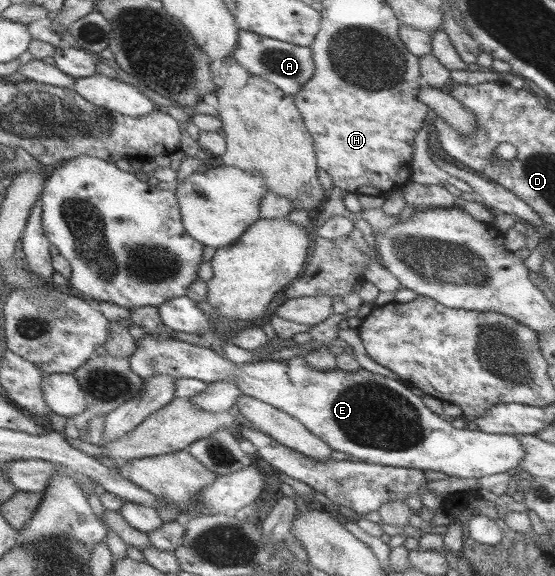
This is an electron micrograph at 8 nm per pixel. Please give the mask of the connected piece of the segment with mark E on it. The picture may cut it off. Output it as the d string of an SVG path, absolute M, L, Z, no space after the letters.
M146 334L142 340L136 342L136 349L128 359L130 370L138 377L147 379L154 375L168 375L178 378L195 378L207 384L232 380L238 386L244 397L251 397L277 410L297 418L306 429L326 442L332 450L344 452L354 460L363 460L380 466L398 468L416 468L416 470L434 470L444 472L448 476L458 478L482 478L490 474L518 472L524 447L518 437L511 434L488 434L486 431L456 429L451 419L434 414L429 410L417 391L406 383L368 371L358 369L354 372L344 370L316 370L314 366L306 364L304 354L294 356L288 360L262 360L254 363L236 364L226 357L216 347L205 348L180 342L176 339L157 340Z

